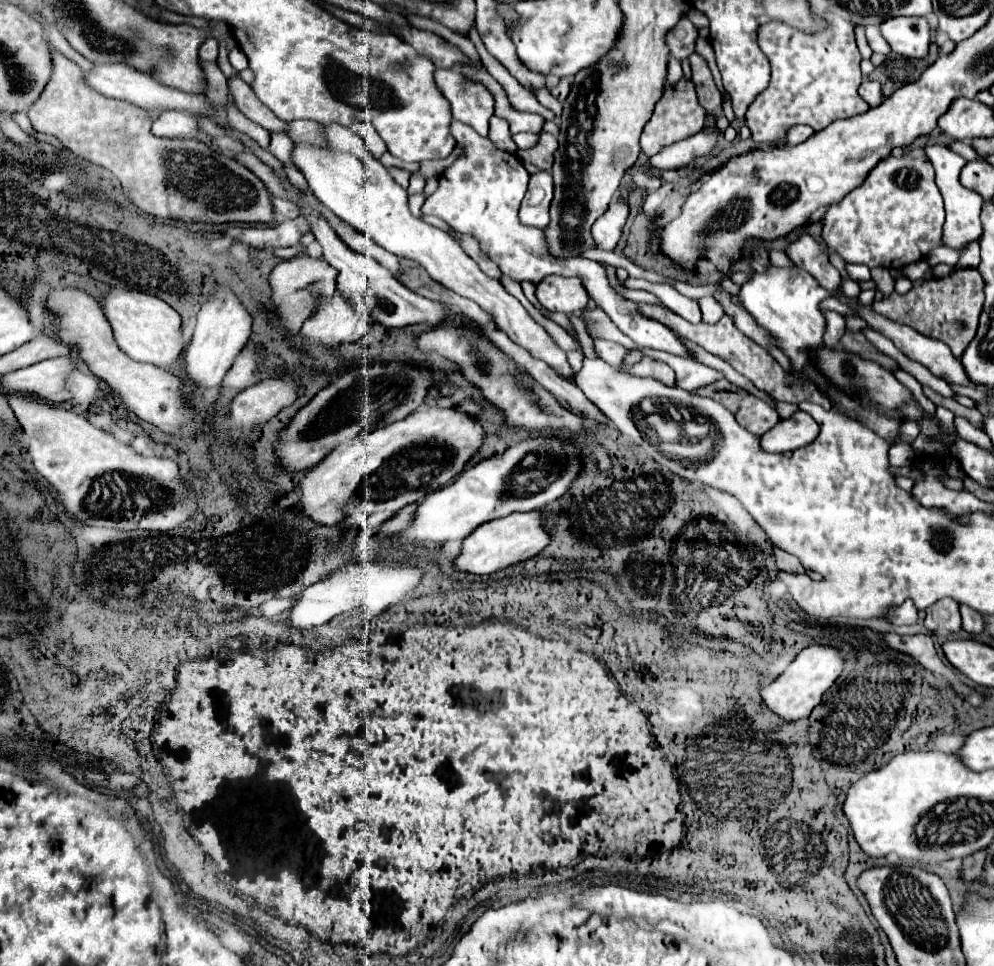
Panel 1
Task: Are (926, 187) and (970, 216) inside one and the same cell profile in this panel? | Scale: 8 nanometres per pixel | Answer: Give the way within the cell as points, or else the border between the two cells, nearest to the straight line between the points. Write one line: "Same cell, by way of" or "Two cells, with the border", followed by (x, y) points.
Two cells, with the border (923, 148), (930, 162), (932, 162), (933, 169), (935, 170), (935, 181), (942, 193), (945, 204), (944, 245)

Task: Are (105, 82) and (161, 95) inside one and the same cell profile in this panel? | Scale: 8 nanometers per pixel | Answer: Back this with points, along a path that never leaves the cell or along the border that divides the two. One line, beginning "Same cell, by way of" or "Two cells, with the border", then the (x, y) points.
Same cell, by way of (133, 87)

